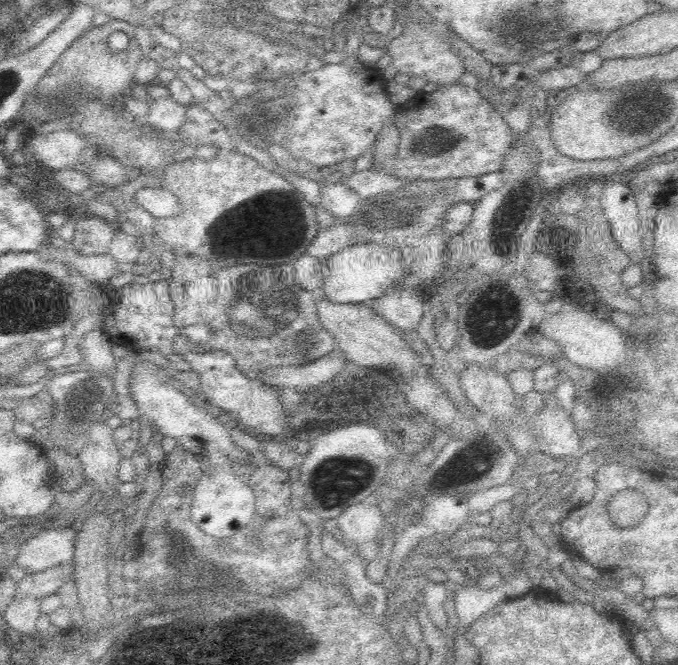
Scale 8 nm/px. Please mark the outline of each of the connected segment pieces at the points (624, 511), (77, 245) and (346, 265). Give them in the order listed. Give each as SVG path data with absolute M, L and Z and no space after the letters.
M630 492L632 498L612 498L610 500L610 519L619 528L630 528L638 524L648 508L648 500L640 492Z
M88 213L75 225L73 240L70 245L76 252L84 256L100 256L108 254L112 237L117 229L115 222L107 222L105 216L98 217Z
M354 243L322 262L323 284L320 295L328 302L338 304L369 303L371 299L378 298L386 289L389 289L394 281L406 277L407 267L402 268L400 264L401 251L393 246L382 246L381 244Z

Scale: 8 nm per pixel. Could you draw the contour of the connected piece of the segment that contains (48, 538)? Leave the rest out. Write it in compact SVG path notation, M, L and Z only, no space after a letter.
M64 526L38 527L34 536L17 548L15 566L26 574L36 574L72 560L77 534Z

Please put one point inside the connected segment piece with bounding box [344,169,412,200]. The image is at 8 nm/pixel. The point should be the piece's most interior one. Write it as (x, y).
(366, 183)

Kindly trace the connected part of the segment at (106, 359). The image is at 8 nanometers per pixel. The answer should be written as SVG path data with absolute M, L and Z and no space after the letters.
M100 327L92 330L89 334L84 334L80 340L80 346L78 346L84 359L74 369L84 368L94 373L106 372L109 376L115 366L115 359L111 350L112 345L113 342L108 340Z

